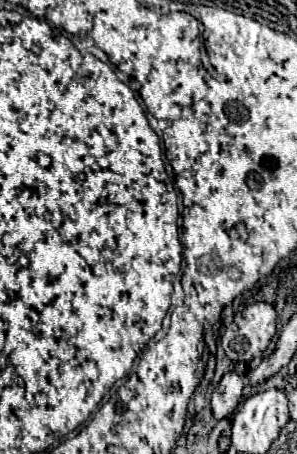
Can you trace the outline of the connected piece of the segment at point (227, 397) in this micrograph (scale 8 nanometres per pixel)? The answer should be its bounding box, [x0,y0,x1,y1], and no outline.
[212,371,244,419]

